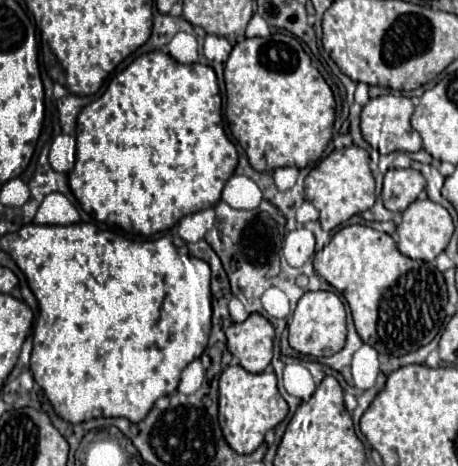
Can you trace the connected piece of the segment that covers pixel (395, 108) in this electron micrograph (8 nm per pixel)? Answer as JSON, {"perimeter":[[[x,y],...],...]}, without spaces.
{"perimeter":[[[390,93],[370,100],[362,108],[362,116],[360,116],[360,130],[362,130],[364,140],[380,154],[418,152],[422,148],[422,138],[418,132],[412,132],[412,126],[410,126],[412,112],[414,112],[412,100],[401,94]]]}

